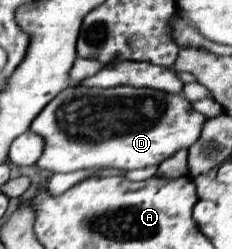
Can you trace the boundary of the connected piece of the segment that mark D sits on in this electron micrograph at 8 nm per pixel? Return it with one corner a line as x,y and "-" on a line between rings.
70,85
60,91
32,121
30,129
44,139
44,153
38,159
36,167
50,171
50,173
72,173
78,169
144,169
162,163
170,155
180,149
190,149
196,139
200,139
200,131
208,119
194,111
192,105
184,95
172,95
156,89
136,89
136,87
112,87
112,89
98,89
98,87
84,87
84,85

